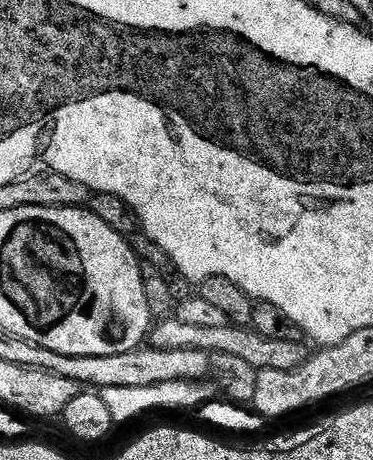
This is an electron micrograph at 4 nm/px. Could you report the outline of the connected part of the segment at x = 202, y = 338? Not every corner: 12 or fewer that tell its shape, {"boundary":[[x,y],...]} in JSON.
{"boundary":[[178,316],[150,330],[154,348],[194,348],[246,360],[257,372],[290,372],[304,342],[270,340],[231,324],[198,328]]}

